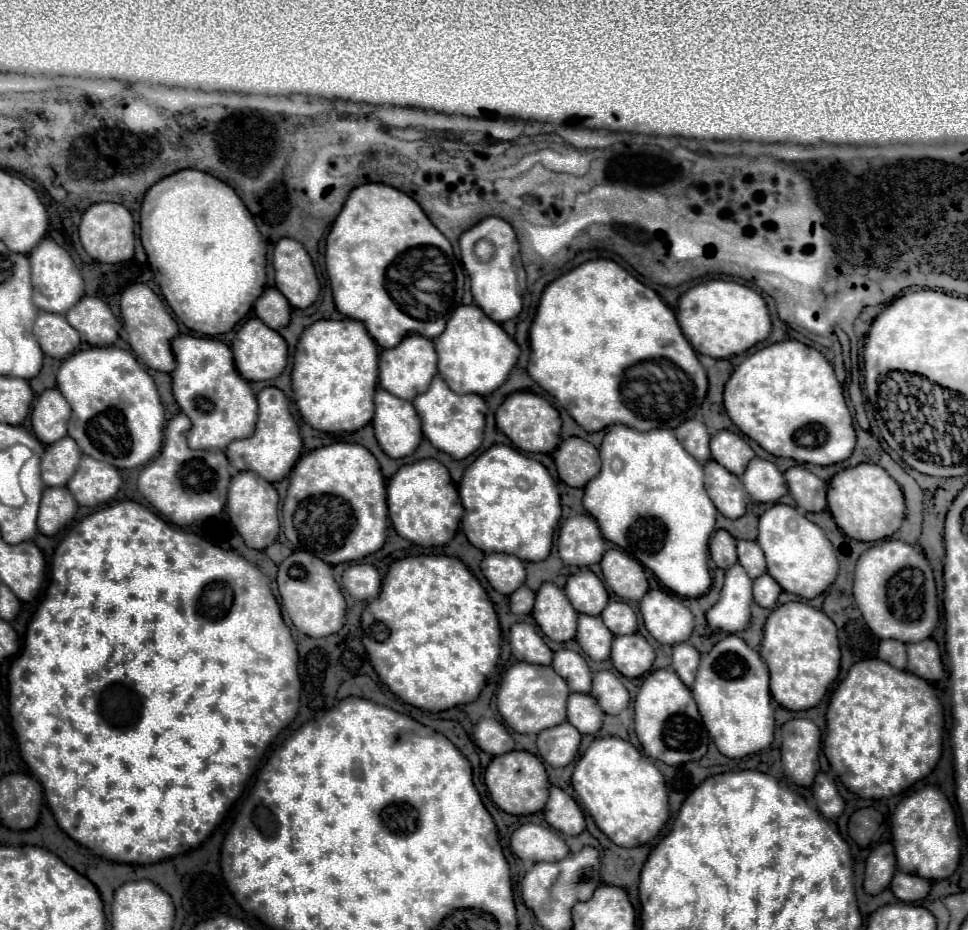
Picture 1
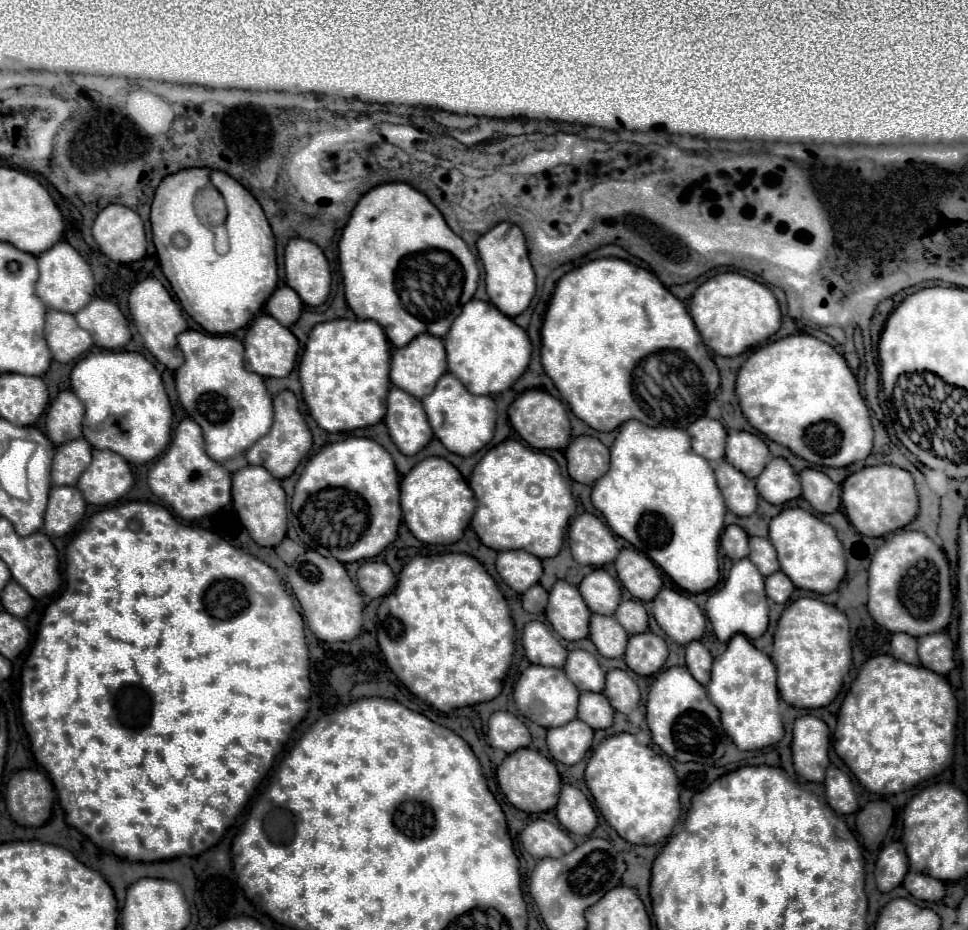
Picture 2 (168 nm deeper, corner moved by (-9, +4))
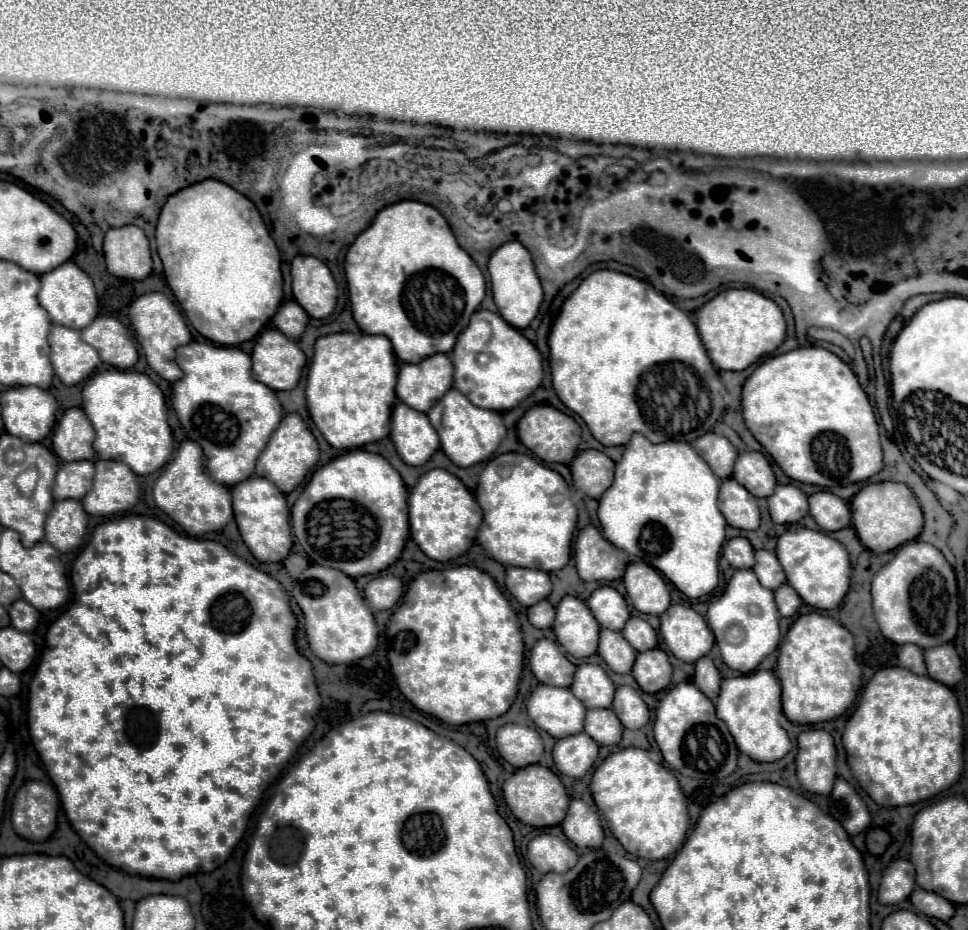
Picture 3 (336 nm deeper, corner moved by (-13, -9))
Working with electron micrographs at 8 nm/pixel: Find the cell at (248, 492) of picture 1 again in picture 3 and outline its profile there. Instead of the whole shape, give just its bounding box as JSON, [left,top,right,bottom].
[231,477,293,563]

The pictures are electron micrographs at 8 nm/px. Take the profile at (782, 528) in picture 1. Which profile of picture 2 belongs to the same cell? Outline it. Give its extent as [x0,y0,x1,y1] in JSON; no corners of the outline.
[769,508,845,594]

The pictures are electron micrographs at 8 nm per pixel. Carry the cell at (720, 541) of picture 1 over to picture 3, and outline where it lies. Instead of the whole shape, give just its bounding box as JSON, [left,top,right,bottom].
[723,537,755,569]

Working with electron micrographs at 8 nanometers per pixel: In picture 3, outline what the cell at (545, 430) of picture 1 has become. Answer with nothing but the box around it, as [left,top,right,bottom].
[517,405,581,465]

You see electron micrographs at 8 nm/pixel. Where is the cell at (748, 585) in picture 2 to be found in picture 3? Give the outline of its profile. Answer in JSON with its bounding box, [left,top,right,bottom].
[707,569,779,673]

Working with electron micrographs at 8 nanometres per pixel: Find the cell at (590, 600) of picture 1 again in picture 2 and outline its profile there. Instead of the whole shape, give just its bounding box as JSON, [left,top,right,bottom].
[579,568,621,614]

